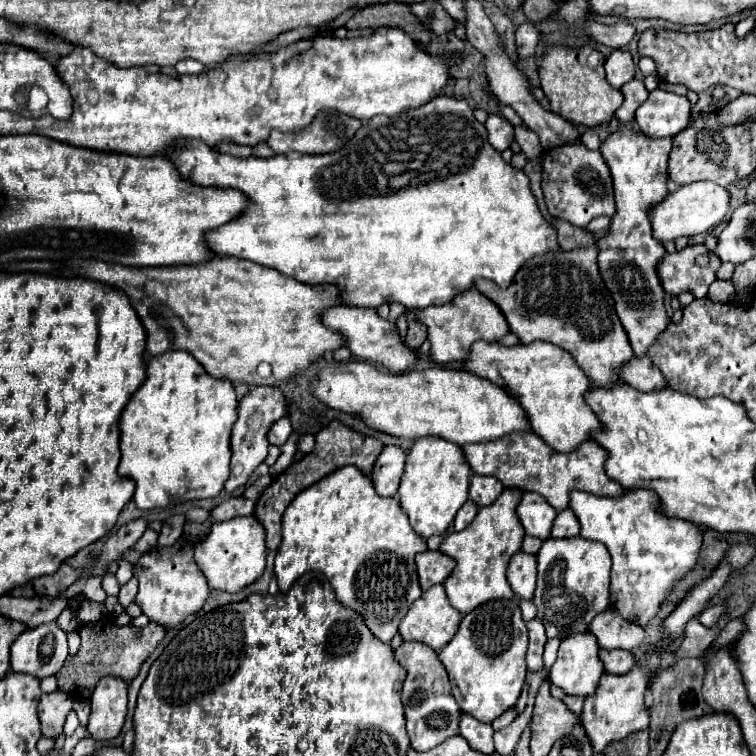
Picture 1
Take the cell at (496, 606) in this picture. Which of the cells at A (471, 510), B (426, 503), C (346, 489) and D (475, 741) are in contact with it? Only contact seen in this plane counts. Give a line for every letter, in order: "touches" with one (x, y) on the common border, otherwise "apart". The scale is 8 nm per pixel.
A: apart
B: apart
C: apart
D: touches (475, 718)

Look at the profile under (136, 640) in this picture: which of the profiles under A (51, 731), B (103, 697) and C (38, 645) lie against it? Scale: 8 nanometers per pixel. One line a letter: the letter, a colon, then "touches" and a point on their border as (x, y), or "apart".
A: touches (65, 693)
B: touches (107, 675)
C: touches (63, 665)

